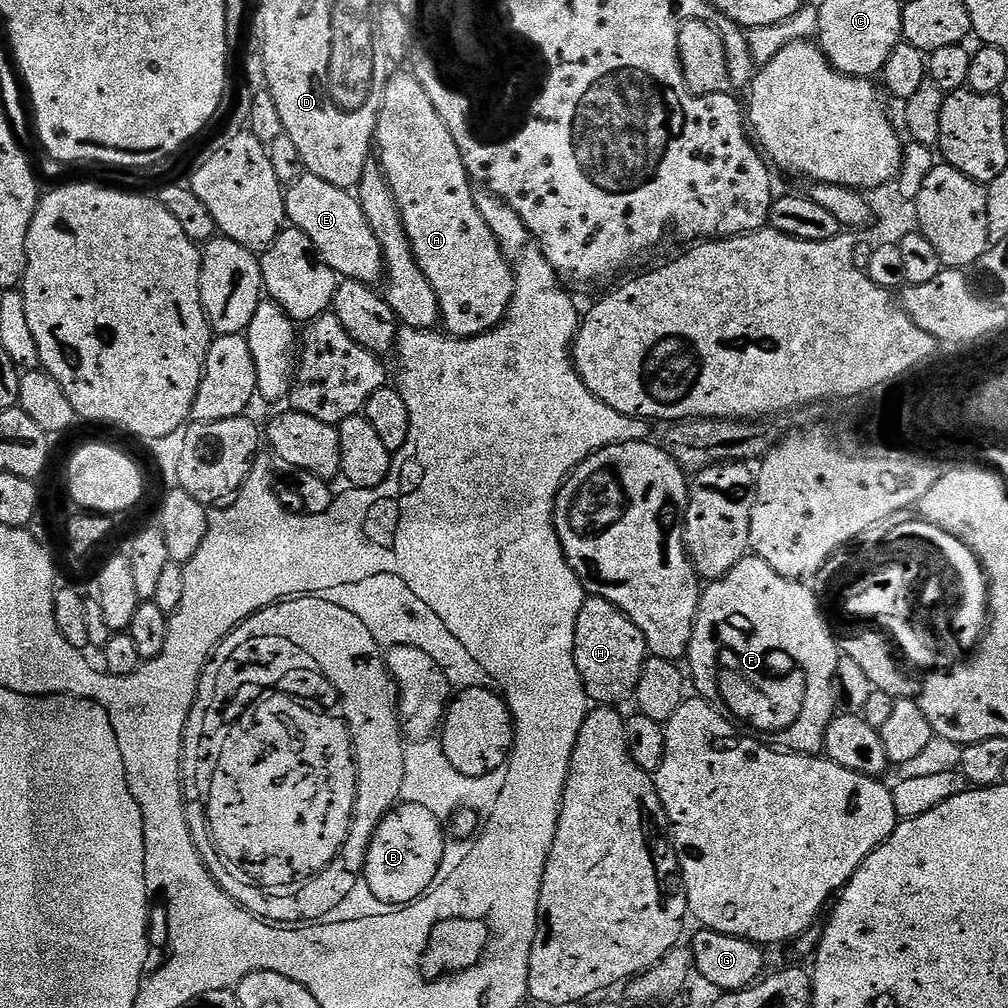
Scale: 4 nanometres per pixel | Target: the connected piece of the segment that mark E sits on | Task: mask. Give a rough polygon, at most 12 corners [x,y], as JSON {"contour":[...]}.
{"contour":[[301,174],[284,215],[337,277],[372,286],[384,255],[349,189]]}

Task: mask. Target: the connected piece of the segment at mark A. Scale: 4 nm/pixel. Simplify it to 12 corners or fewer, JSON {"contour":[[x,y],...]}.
{"contour":[[411,71],[374,152],[447,335],[508,315],[514,268]]}

